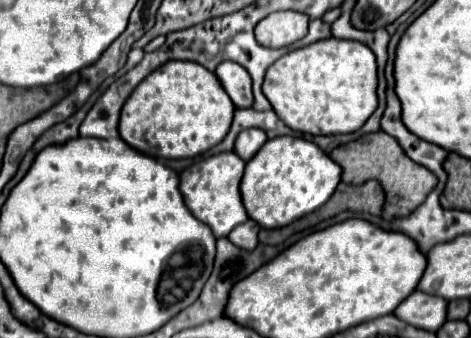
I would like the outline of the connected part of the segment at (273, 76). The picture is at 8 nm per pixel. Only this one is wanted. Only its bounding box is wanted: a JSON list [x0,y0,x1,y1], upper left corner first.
[264,38,378,134]

